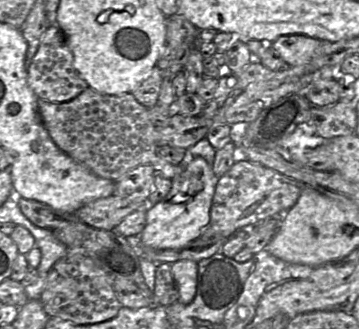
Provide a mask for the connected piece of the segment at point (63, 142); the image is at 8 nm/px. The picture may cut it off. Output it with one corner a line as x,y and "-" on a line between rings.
87,87
74,99
54,103
38,99
37,111
50,138
71,159
86,167
94,175
116,181
140,165
150,165
156,156
155,127
149,120
147,108
139,104
132,94
106,95

